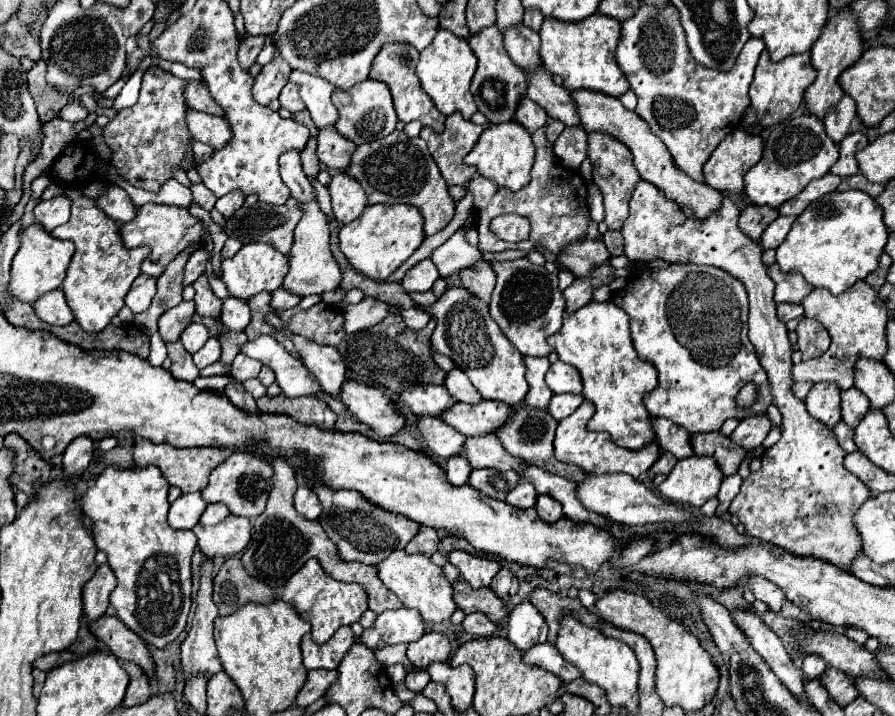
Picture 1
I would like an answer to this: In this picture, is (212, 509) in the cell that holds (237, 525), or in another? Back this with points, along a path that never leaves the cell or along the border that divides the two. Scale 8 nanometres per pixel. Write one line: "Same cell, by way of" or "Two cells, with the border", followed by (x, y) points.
Two cells, with the border (199, 523), (201, 526), (206, 527), (216, 526), (217, 524), (220, 524), (223, 520), (225, 520), (225, 518), (229, 516), (230, 513)

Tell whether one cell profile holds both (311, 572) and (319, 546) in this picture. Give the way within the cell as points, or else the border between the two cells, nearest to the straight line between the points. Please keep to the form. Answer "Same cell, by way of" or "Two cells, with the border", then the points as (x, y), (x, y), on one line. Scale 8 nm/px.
Two cells, with the border (280, 592), (282, 587), (289, 581), (289, 578), (311, 558), (316, 558), (323, 567), (323, 570), (331, 578), (341, 582), (350, 582)

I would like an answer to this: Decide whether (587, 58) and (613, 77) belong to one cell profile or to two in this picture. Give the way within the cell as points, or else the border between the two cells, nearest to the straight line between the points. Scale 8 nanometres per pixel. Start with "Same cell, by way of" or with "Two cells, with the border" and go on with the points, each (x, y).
Same cell, by way of (596, 68), (603, 65)

